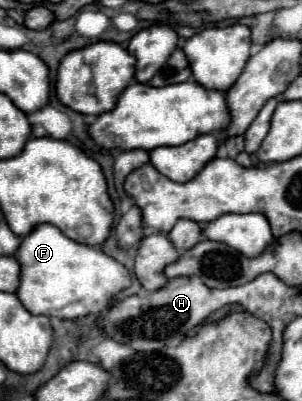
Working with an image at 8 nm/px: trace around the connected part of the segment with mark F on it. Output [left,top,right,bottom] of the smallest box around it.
[16,225,132,321]

